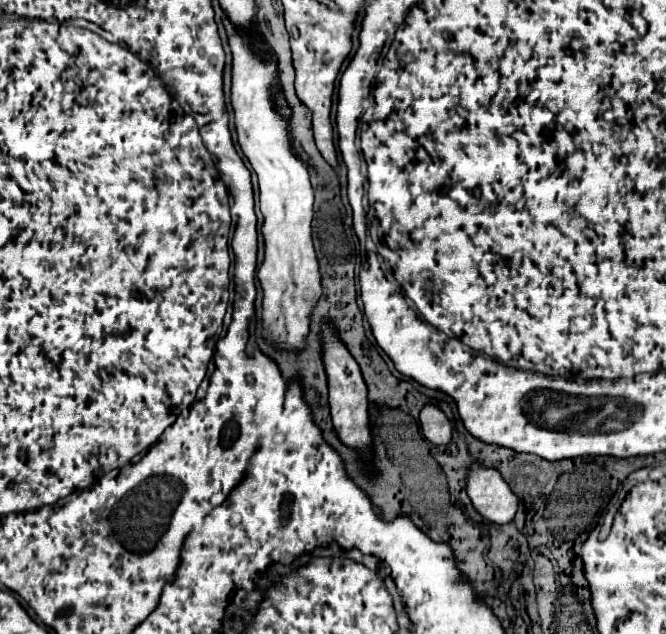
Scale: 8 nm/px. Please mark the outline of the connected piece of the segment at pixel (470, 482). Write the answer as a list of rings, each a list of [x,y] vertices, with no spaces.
[[[475,463],[467,477],[467,493],[477,507],[477,513],[491,523],[505,525],[517,513],[519,499],[497,469],[485,469]]]

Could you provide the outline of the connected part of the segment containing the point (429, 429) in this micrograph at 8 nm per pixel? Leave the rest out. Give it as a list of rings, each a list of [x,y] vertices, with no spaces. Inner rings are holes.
[[[429,404],[421,410],[419,421],[423,435],[431,443],[435,443],[435,445],[447,445],[449,443],[453,427],[451,427],[449,419],[445,417],[445,413],[439,411],[439,408],[434,404]]]

